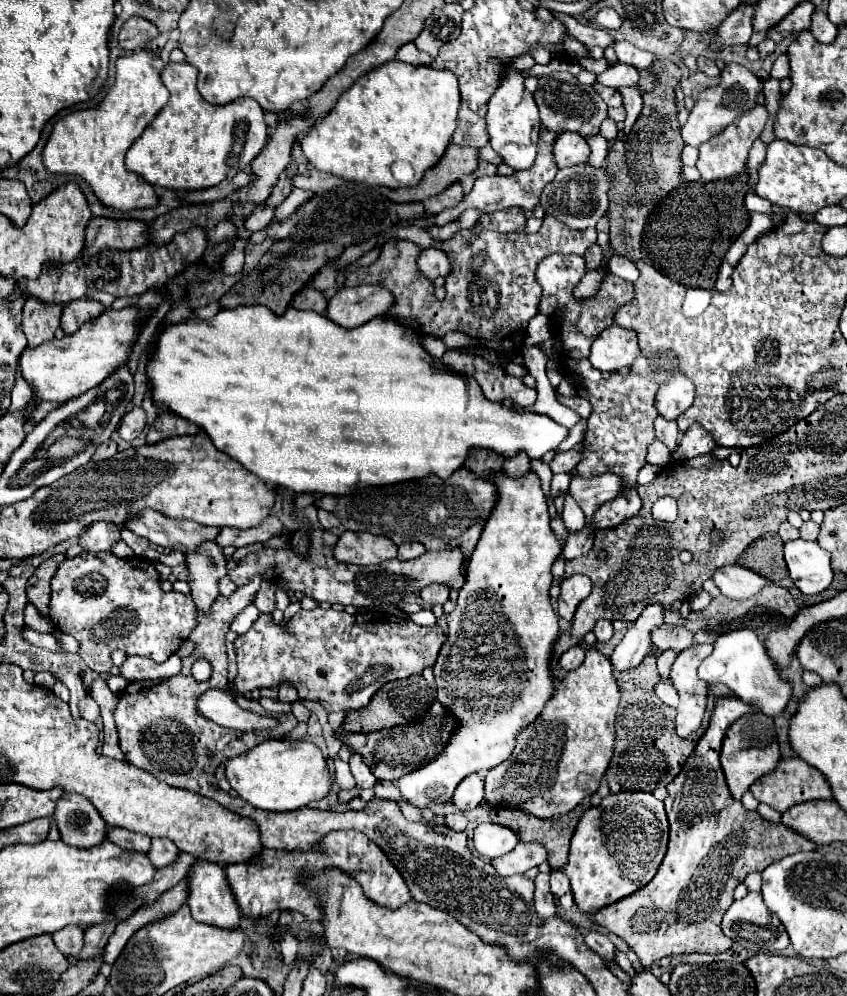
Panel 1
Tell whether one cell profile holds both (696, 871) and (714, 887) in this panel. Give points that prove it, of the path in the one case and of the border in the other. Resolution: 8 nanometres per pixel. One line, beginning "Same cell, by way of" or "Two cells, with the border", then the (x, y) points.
Same cell, by way of (713, 879)

